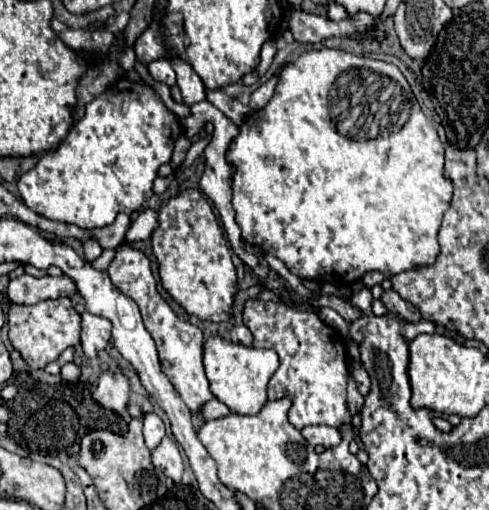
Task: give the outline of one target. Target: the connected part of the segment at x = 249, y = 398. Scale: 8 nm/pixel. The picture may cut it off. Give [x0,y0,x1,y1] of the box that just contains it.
[203,335,279,415]

